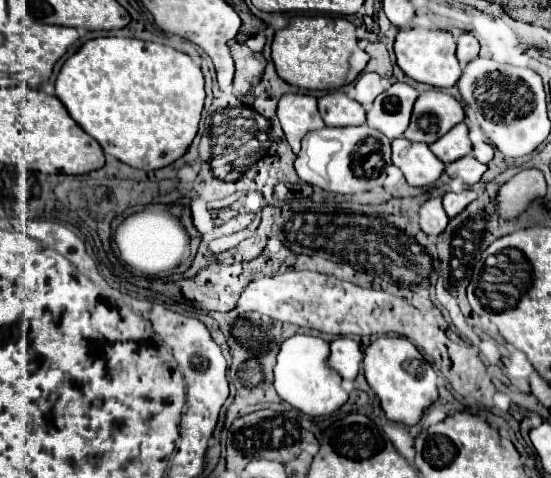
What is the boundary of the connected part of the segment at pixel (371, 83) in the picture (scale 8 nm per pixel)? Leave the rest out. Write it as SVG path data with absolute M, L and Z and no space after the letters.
M363 72L355 84L355 100L367 108L383 90L385 90L385 84L379 74Z

